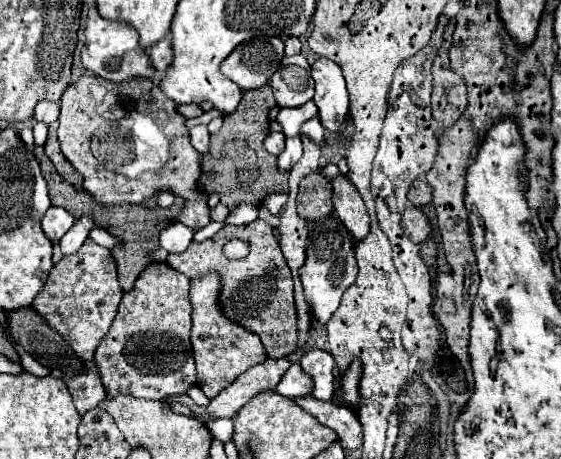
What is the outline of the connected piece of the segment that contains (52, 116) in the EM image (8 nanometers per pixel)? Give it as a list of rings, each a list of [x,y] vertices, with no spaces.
[[[41,101],[35,107],[35,121],[51,125],[59,119],[59,105],[57,103],[49,103],[49,101]]]

